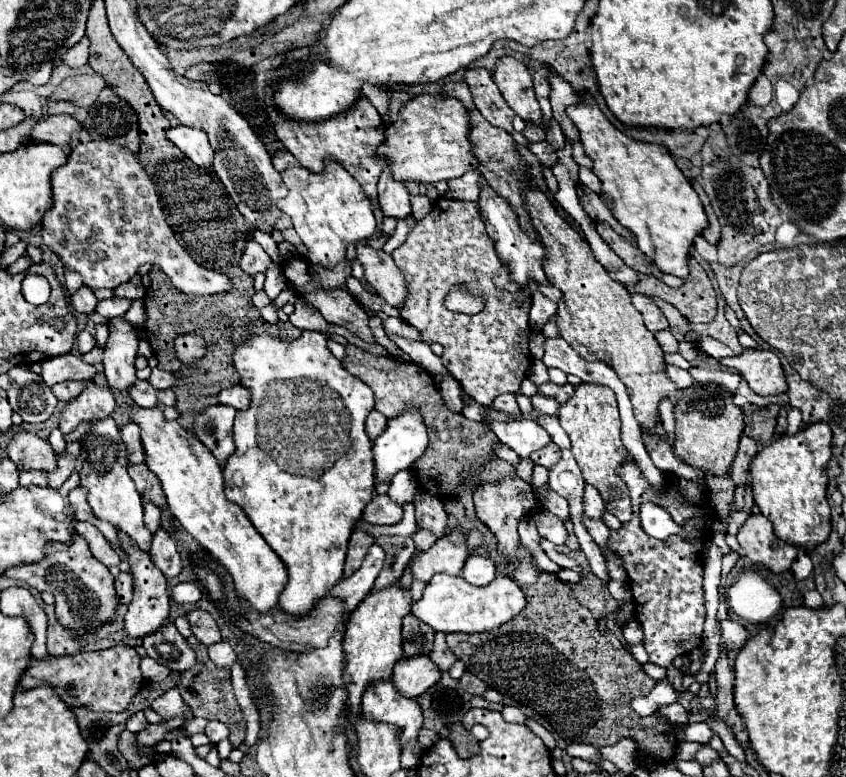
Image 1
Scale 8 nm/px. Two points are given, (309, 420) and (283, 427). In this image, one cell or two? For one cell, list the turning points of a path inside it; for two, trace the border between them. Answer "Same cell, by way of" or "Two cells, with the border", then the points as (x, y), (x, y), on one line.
Same cell, by way of (297, 421)

